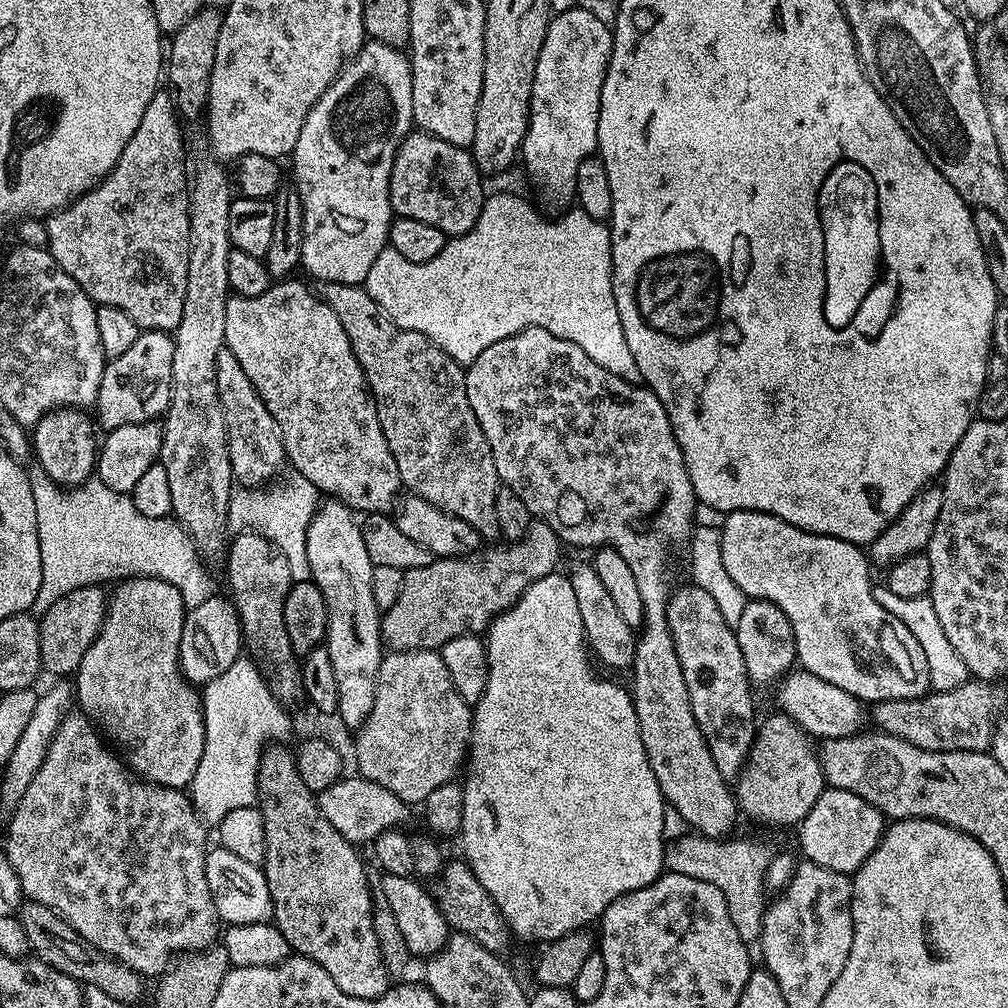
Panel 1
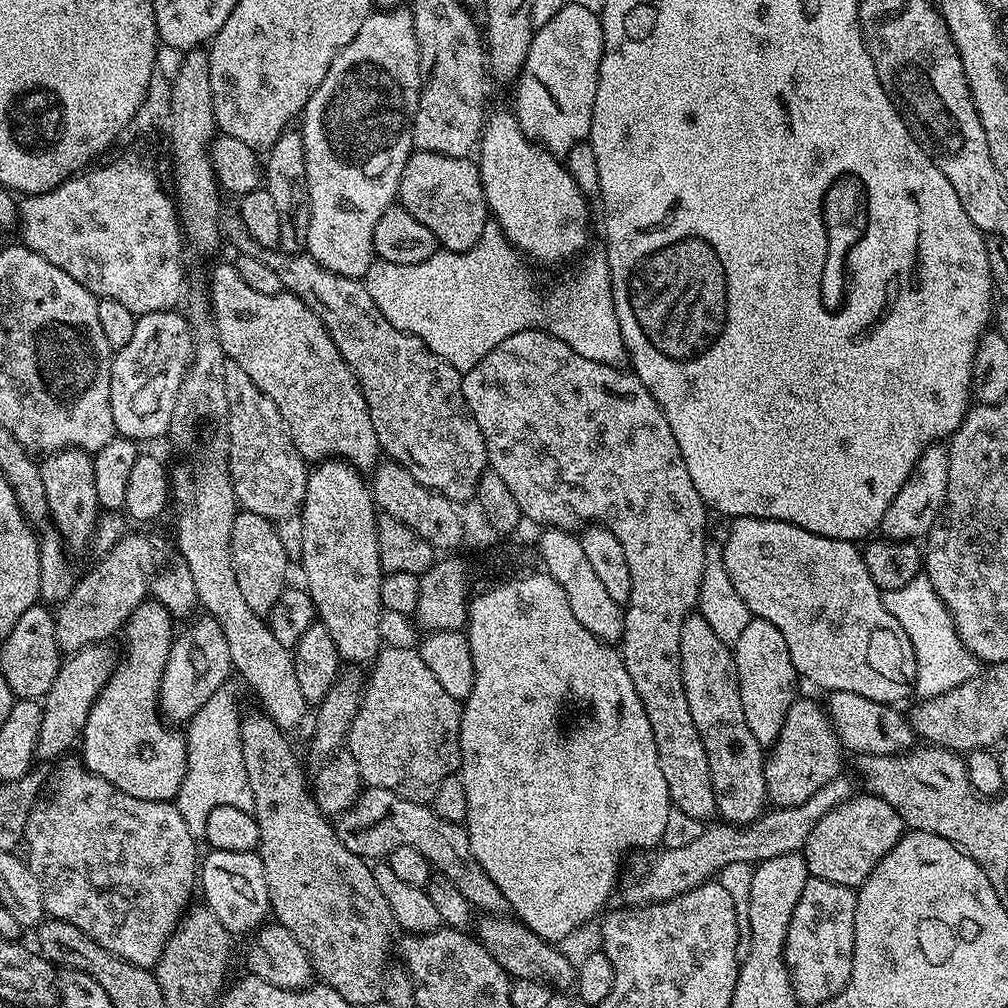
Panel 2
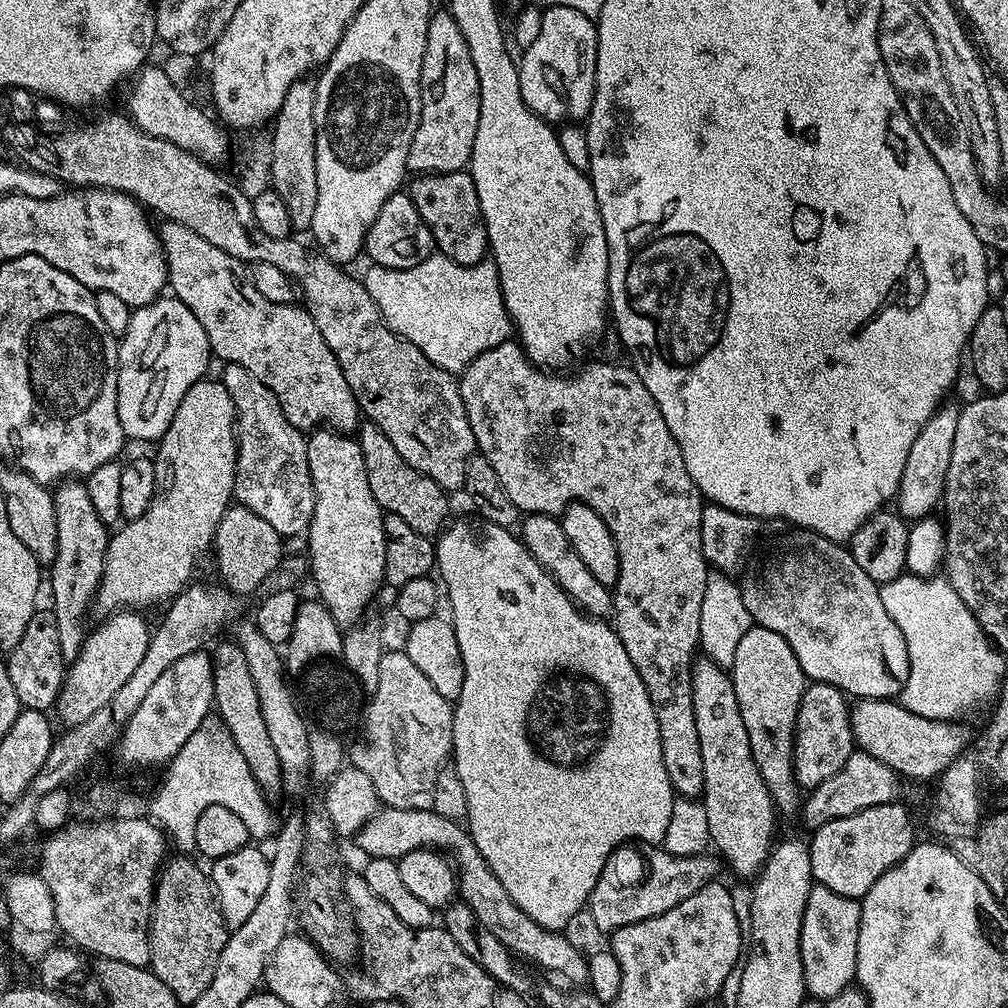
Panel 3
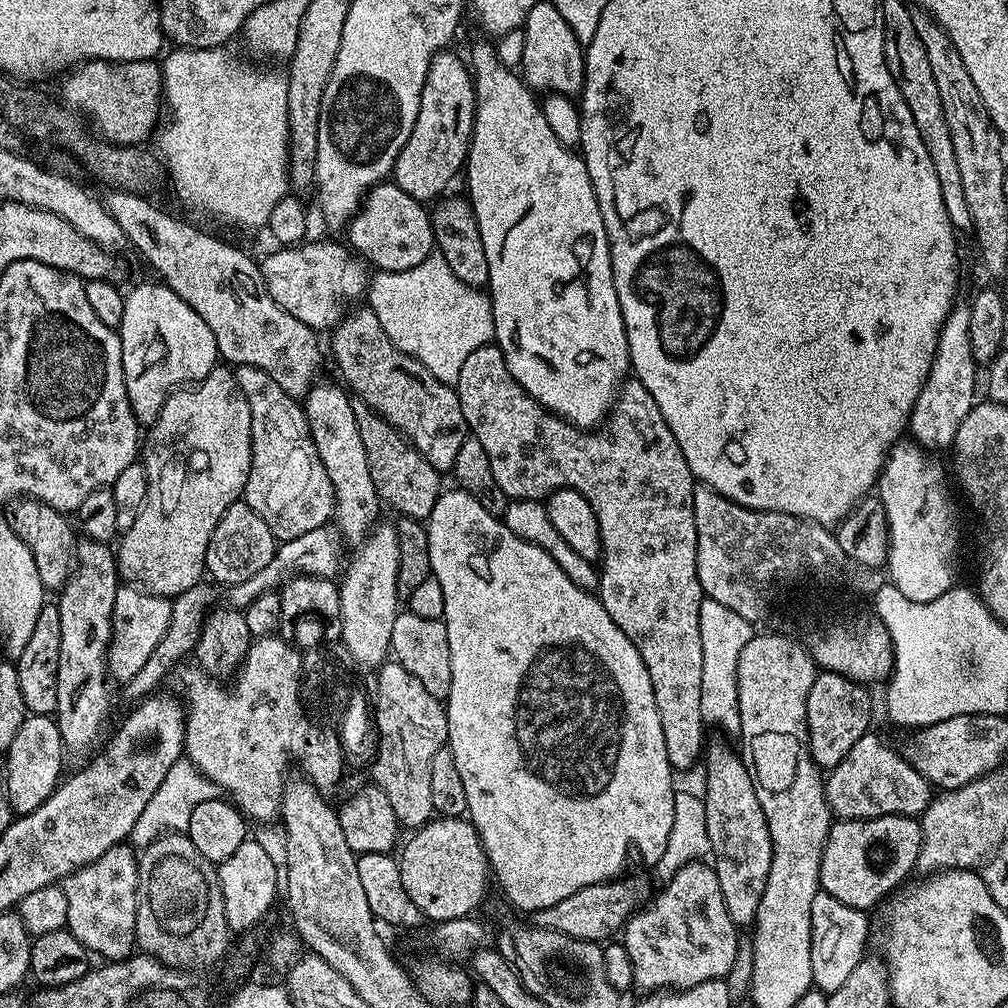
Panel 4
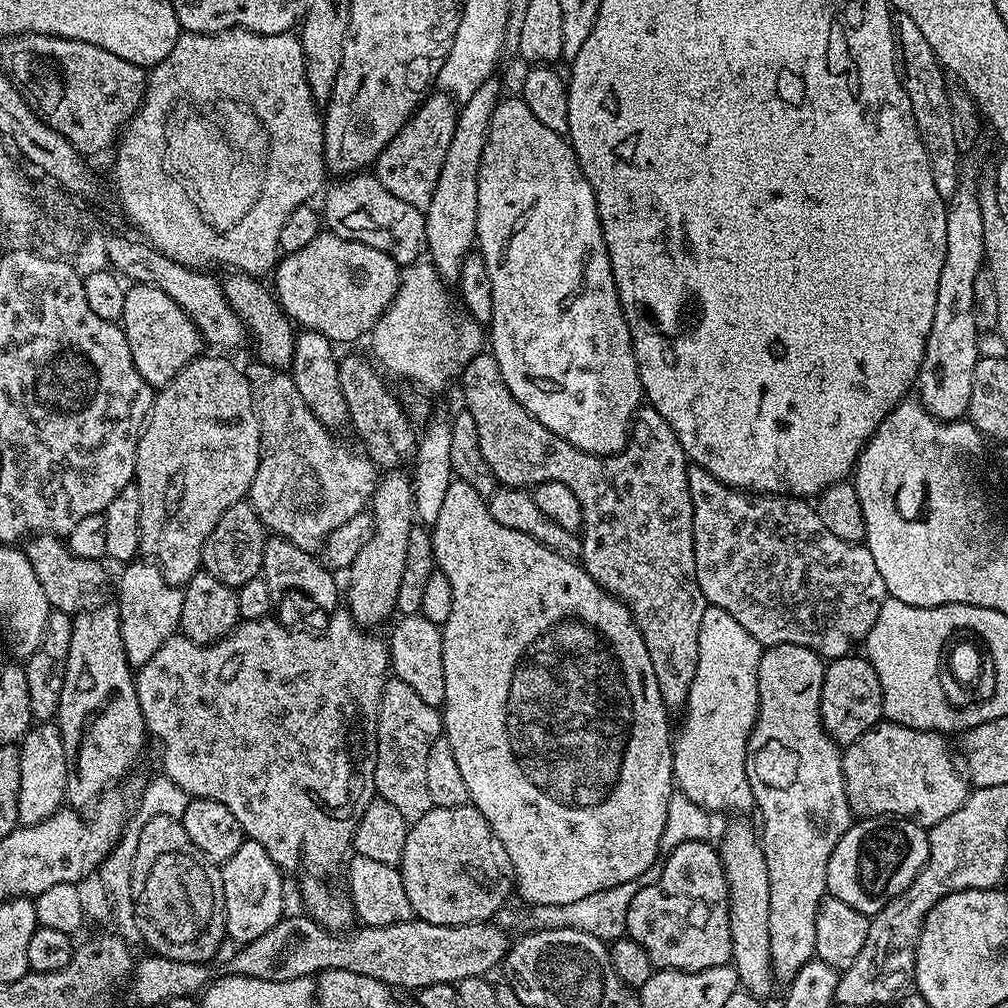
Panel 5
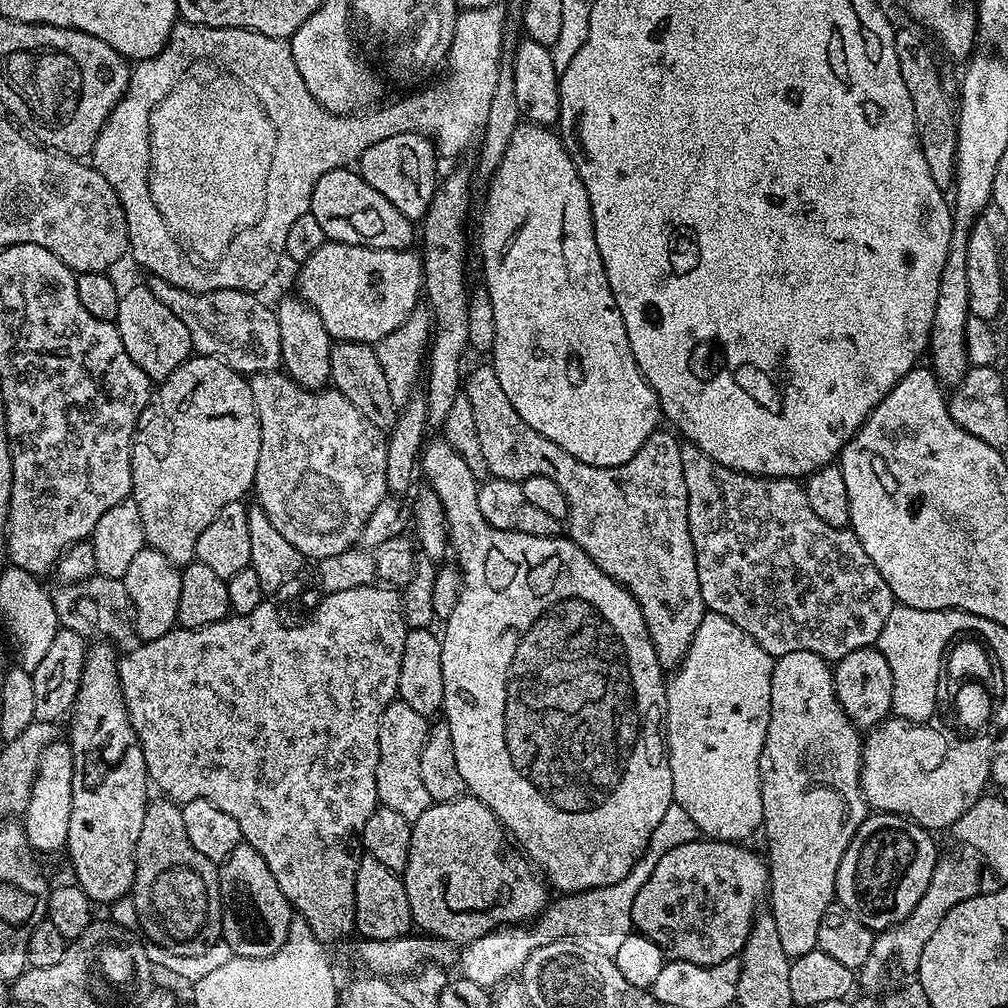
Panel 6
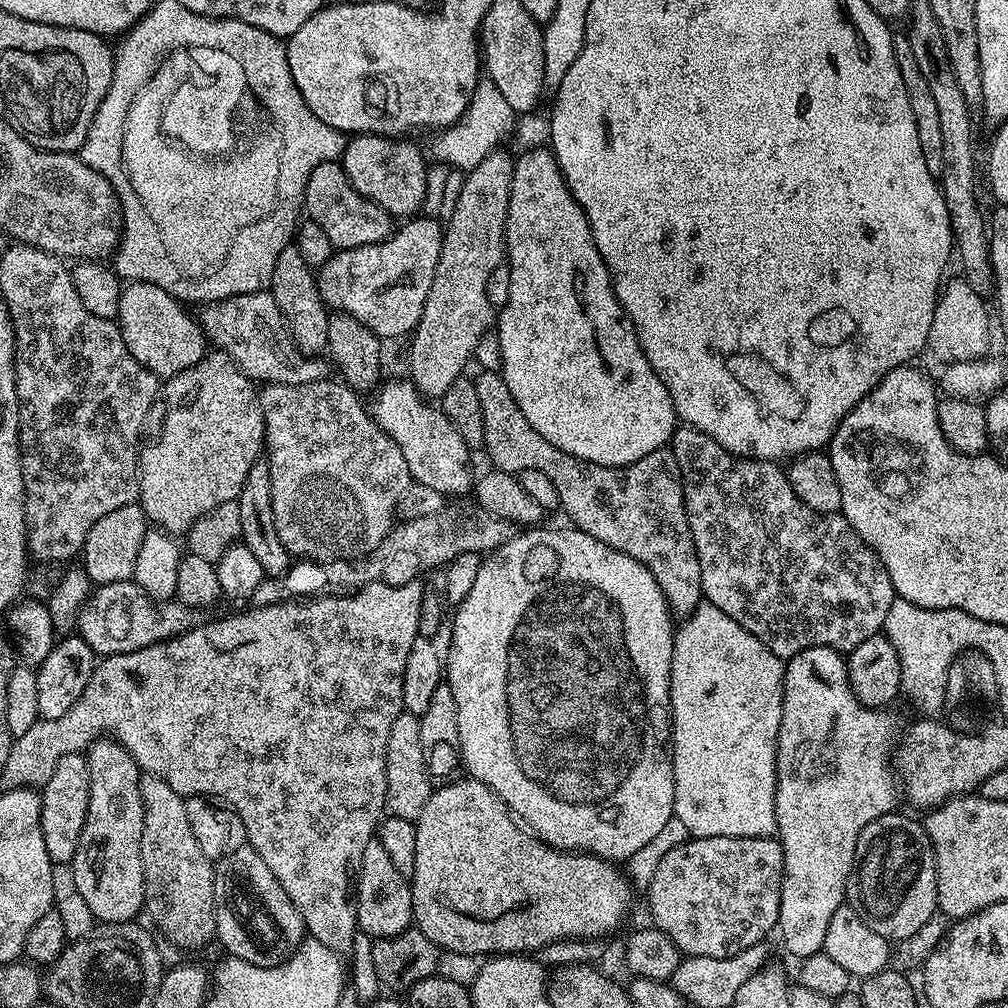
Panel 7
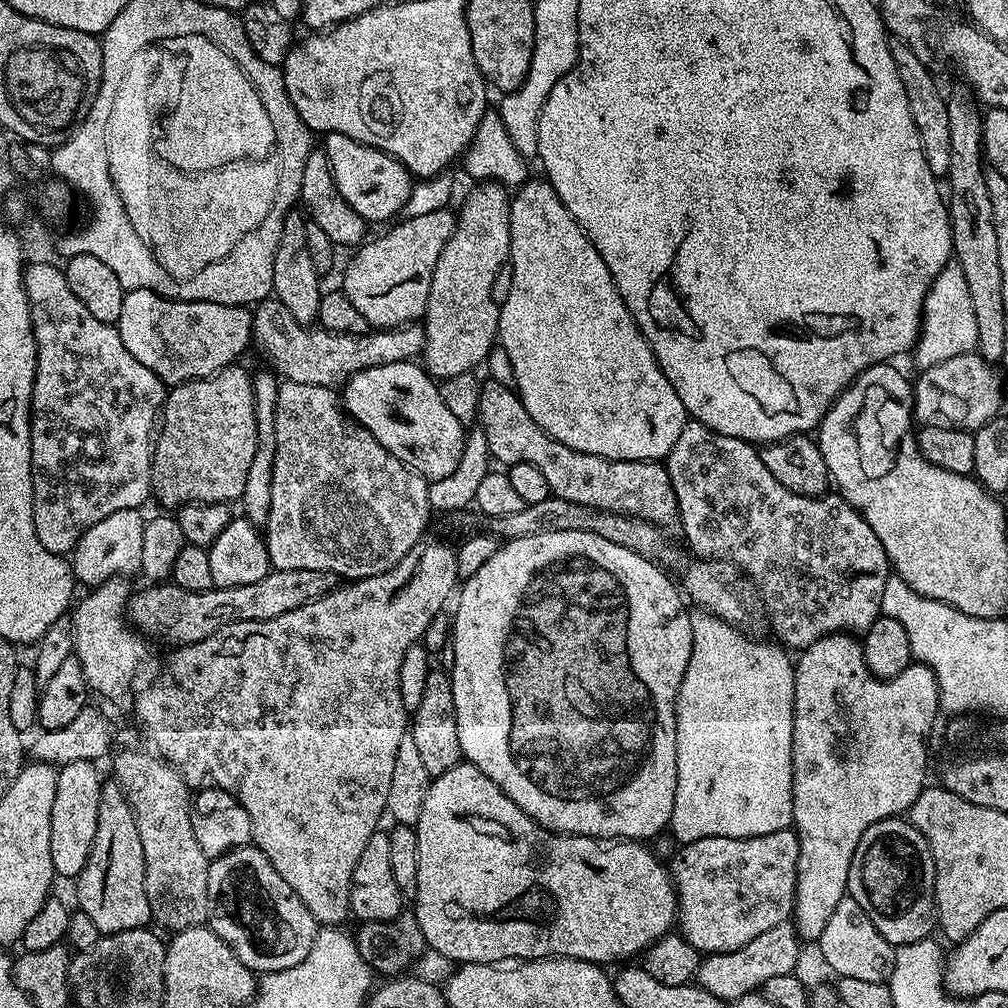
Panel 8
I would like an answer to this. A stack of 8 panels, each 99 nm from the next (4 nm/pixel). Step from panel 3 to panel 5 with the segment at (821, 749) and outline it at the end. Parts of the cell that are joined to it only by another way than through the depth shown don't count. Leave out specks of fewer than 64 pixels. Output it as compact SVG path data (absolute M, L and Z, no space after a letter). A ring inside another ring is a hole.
M863 655L839 656L825 667L820 717L824 723L824 731L834 743L847 746L858 742L858 738L862 738L866 730L880 723L883 715L882 682L878 682L874 666Z

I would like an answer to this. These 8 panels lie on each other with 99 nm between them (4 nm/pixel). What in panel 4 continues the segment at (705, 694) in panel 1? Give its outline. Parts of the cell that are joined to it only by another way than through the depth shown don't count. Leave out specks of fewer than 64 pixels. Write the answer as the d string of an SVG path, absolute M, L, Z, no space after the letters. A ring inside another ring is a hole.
M728 744L709 745L706 750L704 760L704 792L702 791L702 799L706 806L706 830L710 834L710 846L712 847L711 855L716 856L714 859L714 867L718 874L718 886L722 886L722 902L726 902L726 914L730 914L730 922L736 924L737 929L744 930L749 926L755 925L756 915L758 914L758 906L762 902L762 890L766 890L766 878L770 874L770 862L772 861L772 843L770 842L770 830L766 826L766 814L762 814L762 805L758 802L758 794L754 794L754 782L752 781L752 773L748 767L744 765L744 757L739 751L734 750Z

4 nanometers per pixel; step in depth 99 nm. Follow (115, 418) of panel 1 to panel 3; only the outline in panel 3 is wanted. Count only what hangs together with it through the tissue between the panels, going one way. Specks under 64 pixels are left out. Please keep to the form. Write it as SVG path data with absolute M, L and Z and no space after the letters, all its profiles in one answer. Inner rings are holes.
M161 298L155 300L152 304L147 304L141 308L135 309L130 318L130 326L126 330L126 334L119 341L118 351L116 353L116 393L118 394L118 422L122 422L122 430L125 437L129 441L132 440L152 440L159 441L161 436L166 434L166 430L170 426L170 422L174 418L174 414L178 410L178 406L182 402L182 398L186 394L186 390L190 390L192 384L196 384L205 375L204 372L208 368L208 356L210 357L210 349L208 346L208 335L206 330L202 330L202 322L198 322L198 318L188 309L183 302L175 298Z

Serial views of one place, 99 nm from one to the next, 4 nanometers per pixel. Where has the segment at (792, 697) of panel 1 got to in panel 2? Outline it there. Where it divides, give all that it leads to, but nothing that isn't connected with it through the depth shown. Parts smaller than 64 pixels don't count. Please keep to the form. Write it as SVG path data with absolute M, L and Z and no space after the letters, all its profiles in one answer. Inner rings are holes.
M833 692L827 697L826 711L832 721L832 729L841 745L848 748L852 754L861 756L893 756L896 752L906 752L913 747L914 733L908 723L905 713L891 708L891 703L881 702L879 699L862 698L862 694L853 692ZM913 740L913 741L912 741Z

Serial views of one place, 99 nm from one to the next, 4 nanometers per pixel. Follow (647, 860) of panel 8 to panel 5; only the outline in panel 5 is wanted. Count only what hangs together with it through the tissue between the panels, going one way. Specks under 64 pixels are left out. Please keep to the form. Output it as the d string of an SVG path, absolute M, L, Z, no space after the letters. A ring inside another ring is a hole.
M471 803L453 808L432 807L426 814L422 814L422 818L411 821L406 834L406 847L402 850L398 867L415 919L438 926L462 926L466 923L491 921L505 907L508 888L510 892L514 884L506 850L490 830L484 815L472 807Z

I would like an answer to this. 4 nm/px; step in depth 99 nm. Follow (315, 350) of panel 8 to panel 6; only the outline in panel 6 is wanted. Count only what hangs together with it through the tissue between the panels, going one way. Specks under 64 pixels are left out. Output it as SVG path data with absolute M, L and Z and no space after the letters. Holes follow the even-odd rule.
M149 275L147 279L146 286L154 298L186 326L195 355L221 357L241 374L275 372L281 367L282 342L278 338L276 313L259 300L261 297L257 293L242 290L198 293L179 289L158 276Z

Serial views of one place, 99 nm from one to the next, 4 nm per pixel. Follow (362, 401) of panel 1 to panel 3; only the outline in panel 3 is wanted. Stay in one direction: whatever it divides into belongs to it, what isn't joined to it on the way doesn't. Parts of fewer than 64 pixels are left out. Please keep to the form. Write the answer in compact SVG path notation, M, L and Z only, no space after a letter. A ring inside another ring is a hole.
M171 222L161 225L158 231L168 263L171 295L183 302L196 315L198 322L202 322L202 330L206 330L208 335L209 349L215 355L217 352L221 361L250 370L250 374L254 374L254 378L258 378L262 386L266 386L276 395L282 406L282 414L286 414L288 421L296 428L325 428L341 434L355 433L361 423L362 413L342 374L342 366L338 366L338 358L334 358L330 346L326 346L326 338L322 338L322 330L318 330L308 309L295 303L279 304L270 302L270 298L262 298L262 294L254 290L254 282L245 261L235 260L230 254L218 250L218 246L210 246L206 238L194 234L194 230L186 226Z

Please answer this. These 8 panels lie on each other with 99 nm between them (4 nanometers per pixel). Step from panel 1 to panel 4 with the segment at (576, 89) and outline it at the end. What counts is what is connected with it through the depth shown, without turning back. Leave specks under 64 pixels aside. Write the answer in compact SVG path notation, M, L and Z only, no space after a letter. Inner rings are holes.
M542 2L530 9L522 27L526 50L519 67L522 69L524 83L536 94L579 93L584 86L585 49L570 30L570 22L558 14L551 2Z

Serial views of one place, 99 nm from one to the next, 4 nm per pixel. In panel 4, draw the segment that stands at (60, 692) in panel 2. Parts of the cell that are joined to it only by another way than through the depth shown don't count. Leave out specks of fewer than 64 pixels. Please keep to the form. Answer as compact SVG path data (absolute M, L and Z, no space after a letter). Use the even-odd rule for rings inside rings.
M122 586L116 591L112 615L112 640L108 644L108 674L113 681L125 682L136 675L149 661L150 654L170 623L172 600L156 596L139 586Z

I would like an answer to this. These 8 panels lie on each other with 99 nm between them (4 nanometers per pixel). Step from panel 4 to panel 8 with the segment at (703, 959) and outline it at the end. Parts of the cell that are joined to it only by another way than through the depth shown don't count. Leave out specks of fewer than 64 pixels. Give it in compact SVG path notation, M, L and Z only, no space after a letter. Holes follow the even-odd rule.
M787 828L786 830L774 830L774 834L755 836L754 838L722 838L721 836L703 836L694 842L683 845L683 847L681 847L670 860L672 883L676 886L679 935L684 936L686 938L686 942L690 942L690 946L694 946L701 954L711 954L713 952L733 952L742 946L746 946L746 942L754 942L754 938L758 938L758 934L766 934L766 930L770 930L774 926L785 923L785 921L792 916L792 907L796 904L796 871L798 870L799 849L798 838L792 828Z

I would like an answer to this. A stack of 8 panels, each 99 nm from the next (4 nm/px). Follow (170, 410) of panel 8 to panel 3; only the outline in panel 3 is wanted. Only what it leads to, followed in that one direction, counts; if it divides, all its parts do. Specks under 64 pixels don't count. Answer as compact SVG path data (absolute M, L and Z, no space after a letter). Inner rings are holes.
M201 378L186 390L166 434L158 441L160 449L154 453L156 493L146 514L121 523L111 533L95 611L144 610L147 604L167 601L183 592L196 568L196 548L209 551L218 522L233 503L236 411L226 386L219 379L208 379Z

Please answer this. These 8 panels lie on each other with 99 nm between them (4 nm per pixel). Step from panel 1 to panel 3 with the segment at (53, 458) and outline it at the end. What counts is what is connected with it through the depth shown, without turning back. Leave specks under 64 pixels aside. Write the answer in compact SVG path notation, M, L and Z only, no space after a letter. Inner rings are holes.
M69 478L67 480L61 480L59 484L55 485L52 492L52 501L54 502L54 518L56 519L56 525L58 526L58 546L56 547L56 558L50 565L50 571L52 571L52 600L53 604L50 604L51 611L56 613L56 621L58 622L58 642L62 642L62 654L65 661L71 662L79 655L81 648L84 645L86 639L86 631L84 632L84 623L88 620L88 608L90 612L90 605L95 601L96 591L100 585L100 579L102 578L102 570L104 569L104 559L106 558L106 550L108 549L108 542L110 539L110 528L102 522L102 518L98 518L98 510L94 510L94 502L90 500L90 490L87 483L80 478Z

